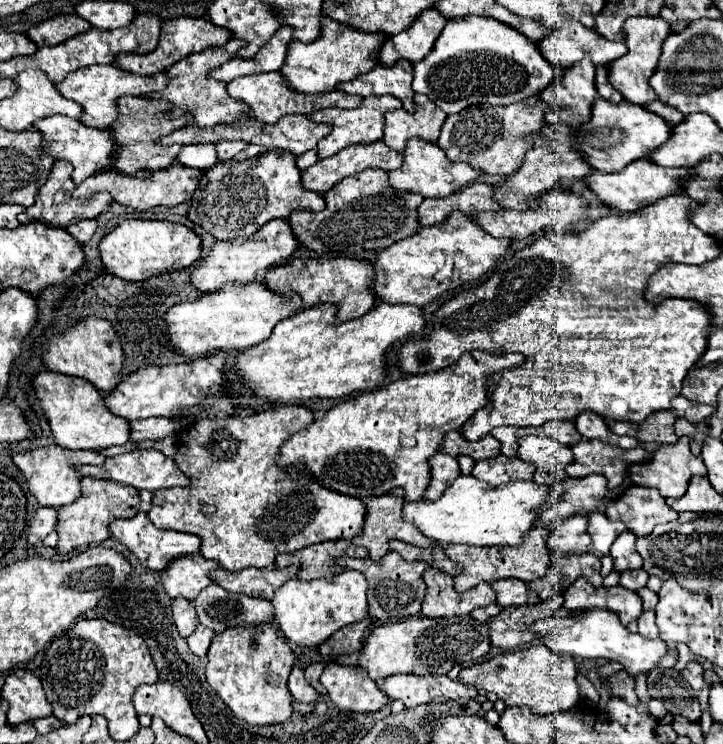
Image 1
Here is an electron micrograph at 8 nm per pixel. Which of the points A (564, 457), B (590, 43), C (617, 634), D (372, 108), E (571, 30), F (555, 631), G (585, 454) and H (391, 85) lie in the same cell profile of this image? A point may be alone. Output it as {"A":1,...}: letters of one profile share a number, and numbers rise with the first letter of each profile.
{"A":1,"B":2,"C":3,"D":4,"E":2,"F":3,"G":5,"H":6}

